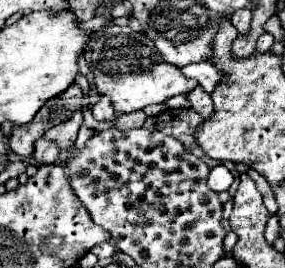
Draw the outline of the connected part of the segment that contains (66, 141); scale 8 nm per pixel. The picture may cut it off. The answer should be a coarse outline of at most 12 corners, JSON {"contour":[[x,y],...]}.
{"contour":[[75,112],[67,122],[47,130],[45,140],[69,152],[77,138],[83,114]]}

